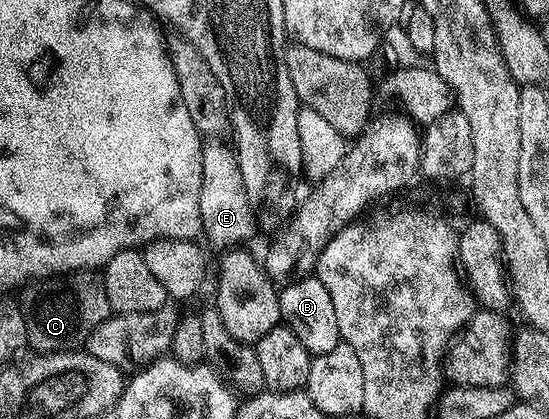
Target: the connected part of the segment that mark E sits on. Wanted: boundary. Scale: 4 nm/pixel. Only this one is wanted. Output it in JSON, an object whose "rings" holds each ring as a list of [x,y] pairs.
{"rings":[[[210,142],[202,149],[202,185],[200,186],[200,214],[202,215],[202,231],[201,235],[206,236],[205,243],[211,244],[214,248],[222,248],[221,250],[234,250],[245,240],[250,240],[256,233],[256,209],[250,203],[248,194],[244,190],[244,178],[240,174],[240,166],[238,165],[238,157],[232,151],[229,143],[226,142]]]}

